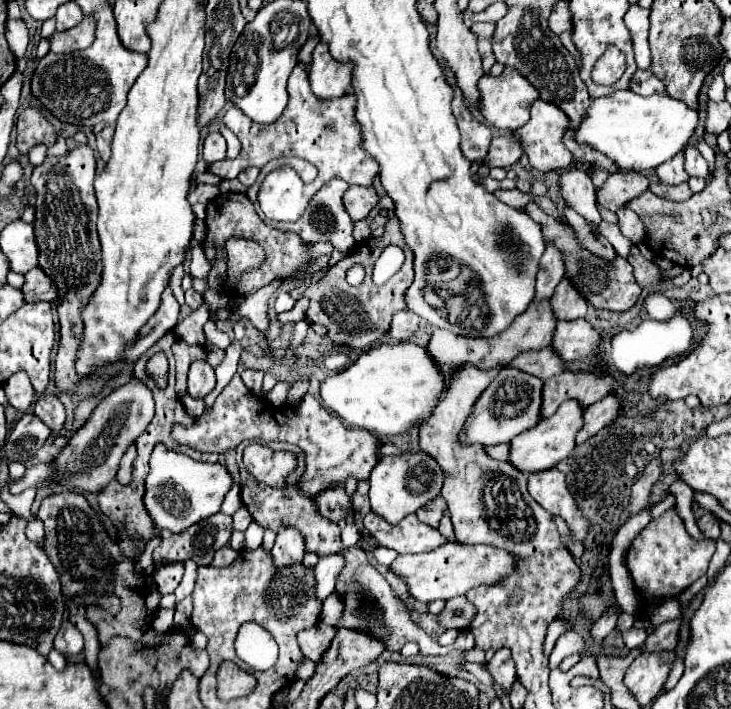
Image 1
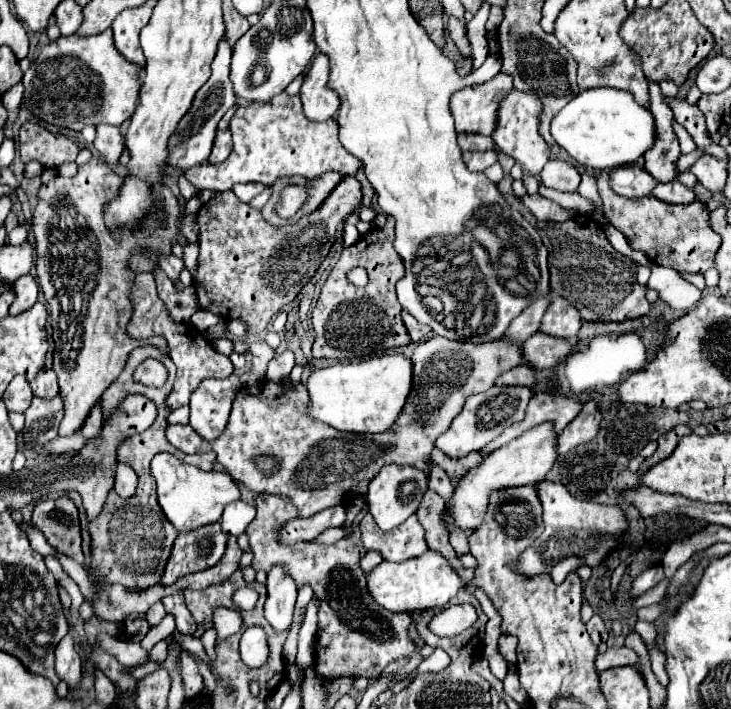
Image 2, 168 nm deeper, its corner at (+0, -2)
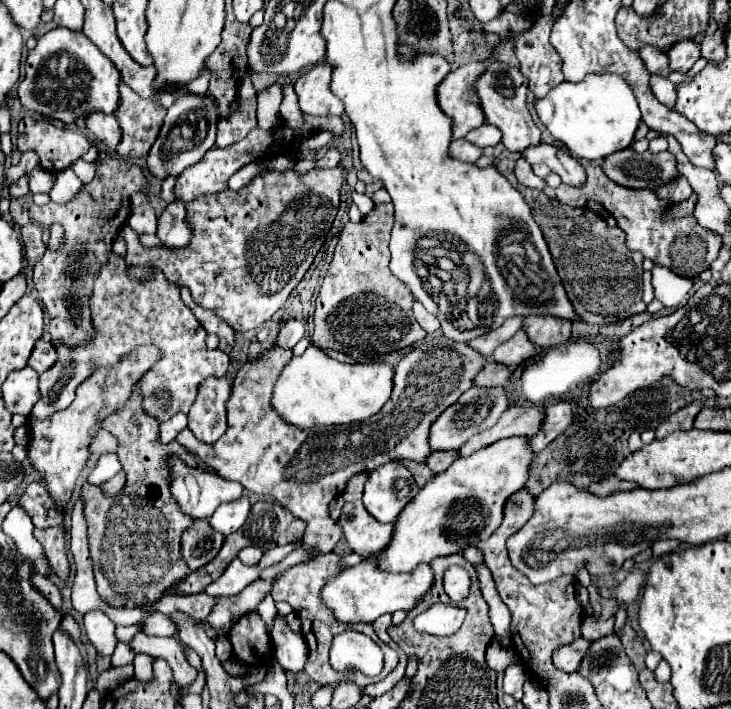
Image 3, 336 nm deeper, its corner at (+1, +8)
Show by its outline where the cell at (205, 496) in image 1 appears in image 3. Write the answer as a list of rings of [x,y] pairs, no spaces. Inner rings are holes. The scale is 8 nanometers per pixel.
[[[177,455],[169,457],[167,465],[169,465],[169,491],[175,499],[175,503],[181,507],[181,511],[187,513],[189,517],[209,519],[221,503],[233,501],[233,499],[241,497],[241,493],[243,493],[243,487],[239,483],[223,479],[215,471],[209,471],[203,467],[189,467]]]

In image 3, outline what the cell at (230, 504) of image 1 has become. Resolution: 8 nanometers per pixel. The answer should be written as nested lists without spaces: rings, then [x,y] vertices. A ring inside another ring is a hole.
[[[241,497],[241,499],[235,499],[231,503],[223,503],[215,513],[213,517],[209,519],[209,523],[213,523],[213,527],[223,533],[223,535],[229,535],[233,531],[237,531],[243,521],[247,521],[251,513],[251,503],[247,497]]]

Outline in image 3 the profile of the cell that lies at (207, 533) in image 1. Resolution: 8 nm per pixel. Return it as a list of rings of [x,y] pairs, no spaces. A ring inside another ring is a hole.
[[[195,519],[181,535],[181,557],[193,571],[201,565],[207,565],[219,553],[221,545],[223,535],[217,533],[209,521]]]

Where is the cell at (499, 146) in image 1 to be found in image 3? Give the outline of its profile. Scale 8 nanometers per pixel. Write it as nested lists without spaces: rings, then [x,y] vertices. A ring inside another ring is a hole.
[[[457,139],[457,141],[451,143],[449,153],[451,153],[451,157],[455,157],[455,159],[459,159],[459,161],[475,163],[475,161],[483,155],[483,149],[481,149],[481,147],[475,147],[475,145],[471,145],[471,143],[467,143],[465,139]]]

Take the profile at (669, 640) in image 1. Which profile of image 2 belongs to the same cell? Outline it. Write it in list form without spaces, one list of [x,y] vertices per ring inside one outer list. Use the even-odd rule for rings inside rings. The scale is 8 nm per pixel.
[[[628,647],[620,649],[608,649],[606,653],[596,655],[596,671],[606,671],[612,667],[622,667],[622,665],[634,665],[636,663],[636,653],[630,651]]]

